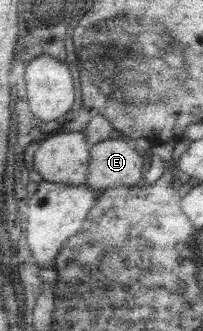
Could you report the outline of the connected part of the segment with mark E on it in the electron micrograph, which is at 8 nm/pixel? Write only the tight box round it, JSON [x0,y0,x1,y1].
[84,138,143,192]

